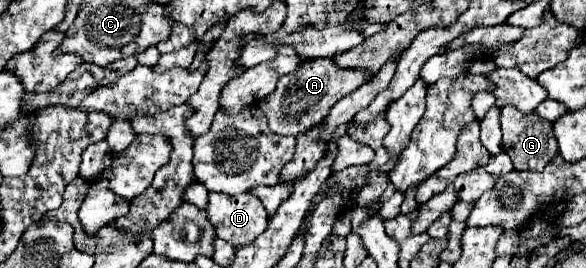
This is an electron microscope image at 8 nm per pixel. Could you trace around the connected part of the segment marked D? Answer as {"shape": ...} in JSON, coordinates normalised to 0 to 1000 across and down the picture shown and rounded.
{"shape":[[[360,713],[353,802],[370,884],[391,899],[398,922],[428,907],[452,862],[459,817],[445,750],[428,720],[394,735]]]}

